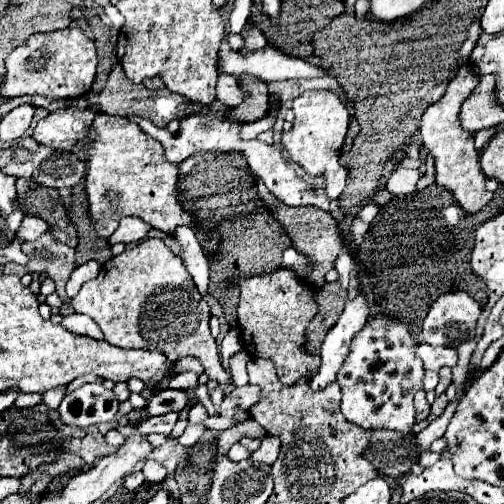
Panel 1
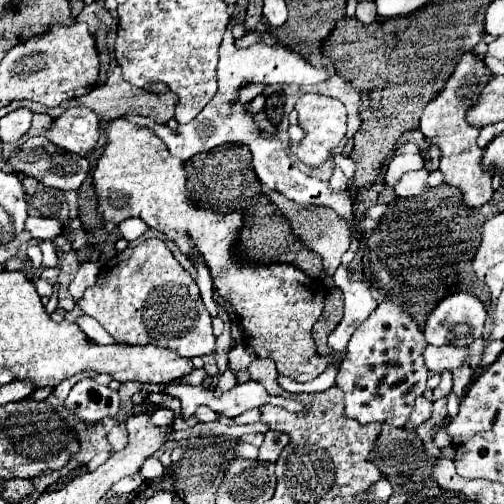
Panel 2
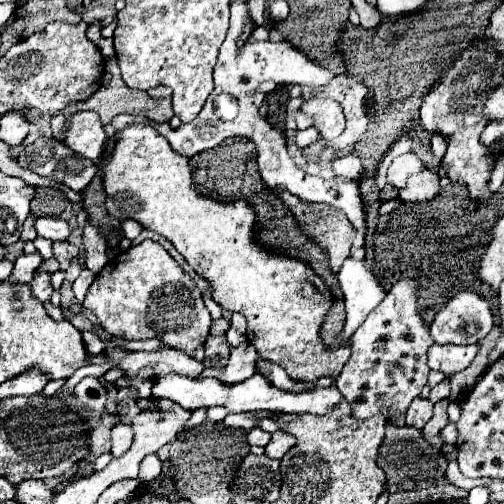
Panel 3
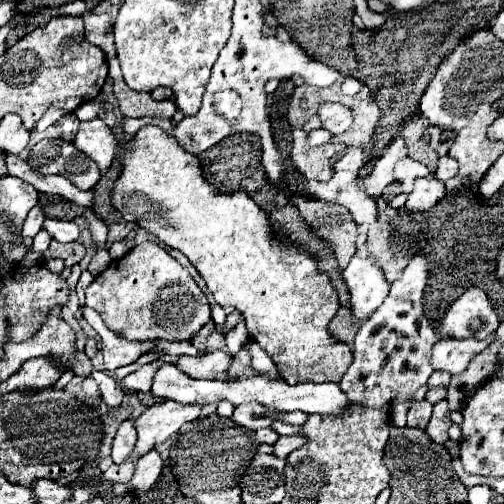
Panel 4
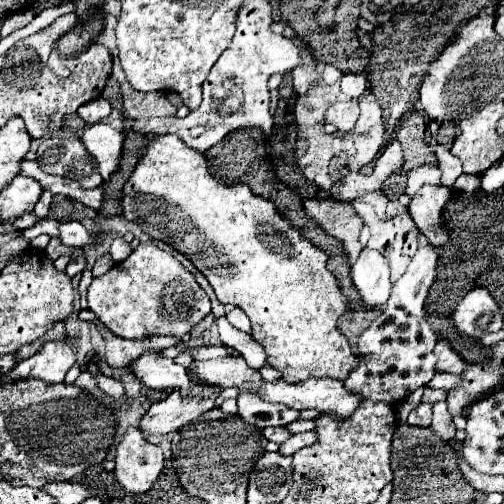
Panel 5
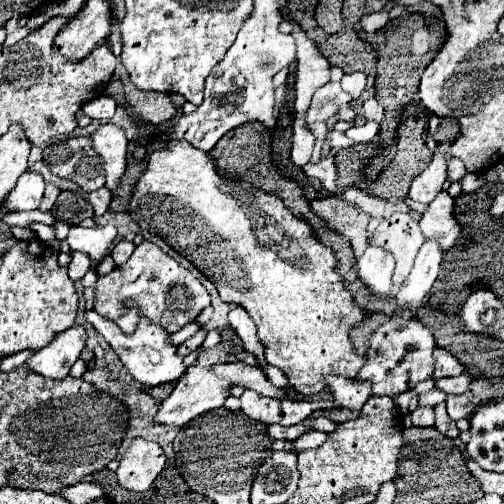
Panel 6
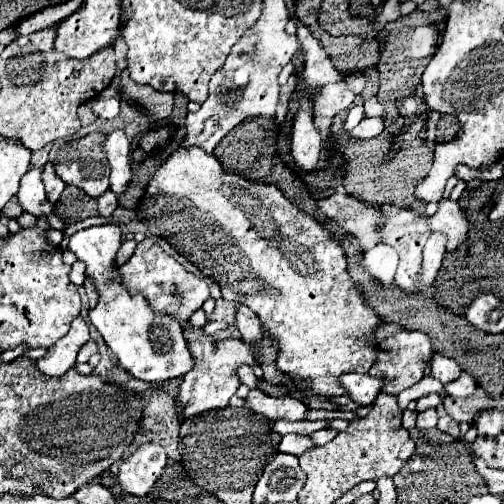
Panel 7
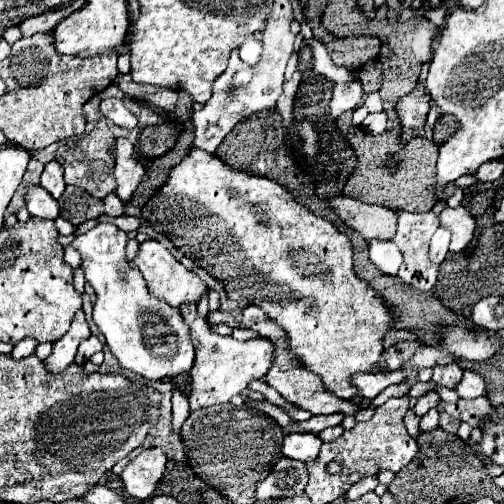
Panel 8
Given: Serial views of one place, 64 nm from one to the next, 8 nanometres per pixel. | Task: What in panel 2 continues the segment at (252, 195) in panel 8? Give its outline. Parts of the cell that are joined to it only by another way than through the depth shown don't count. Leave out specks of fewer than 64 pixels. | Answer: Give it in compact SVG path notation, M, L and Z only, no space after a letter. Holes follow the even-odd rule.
M114 118L114 120L104 120L100 122L100 128L106 130L106 146L102 156L96 160L94 166L94 192L98 198L98 206L96 212L102 218L104 230L112 232L122 220L126 218L142 218L150 228L164 232L170 240L174 240L180 250L194 262L198 258L198 254L204 256L206 266L210 268L212 280L214 280L214 288L218 290L220 296L224 296L224 300L228 300L234 308L234 312L240 318L240 324L244 328L244 340L248 346L254 348L256 356L260 358L272 358L276 362L278 374L288 376L296 382L308 382L314 380L320 372L324 372L326 364L328 364L328 356L322 358L316 354L314 348L314 340L310 336L310 330L314 326L314 322L318 320L320 312L322 312L322 298L324 298L324 284L320 280L314 280L310 276L306 276L304 272L296 270L290 264L274 264L274 266L252 266L248 262L242 262L234 256L234 242L242 224L242 214L240 212L228 212L228 214L220 214L214 210L204 210L204 208L196 208L190 200L188 200L188 190L186 190L186 172L184 172L184 164L176 158L172 158L168 154L166 144L154 136L152 132L148 132L148 128L140 128L132 122L128 122L126 118Z

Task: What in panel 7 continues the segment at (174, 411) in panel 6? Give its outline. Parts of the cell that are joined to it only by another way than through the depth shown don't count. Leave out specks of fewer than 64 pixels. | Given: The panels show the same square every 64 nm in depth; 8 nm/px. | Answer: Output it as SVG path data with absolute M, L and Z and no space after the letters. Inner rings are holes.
M194 330L194 332L186 332L186 340L190 344L190 352L194 356L194 366L192 370L184 376L178 394L174 398L174 406L184 404L182 410L182 418L188 420L200 412L212 410L212 408L224 408L228 404L228 400L236 394L240 380L236 376L236 368L240 364L254 364L260 362L242 340L220 340L214 342L210 336L202 336L202 330Z

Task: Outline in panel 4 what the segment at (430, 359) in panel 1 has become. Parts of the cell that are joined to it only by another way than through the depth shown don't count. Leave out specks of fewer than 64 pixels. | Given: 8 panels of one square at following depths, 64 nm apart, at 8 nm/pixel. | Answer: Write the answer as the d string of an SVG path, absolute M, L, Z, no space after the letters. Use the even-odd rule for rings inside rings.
M488 336L486 340L438 340L432 348L432 368L444 370L448 374L460 374L466 370L470 360L480 354L494 336Z

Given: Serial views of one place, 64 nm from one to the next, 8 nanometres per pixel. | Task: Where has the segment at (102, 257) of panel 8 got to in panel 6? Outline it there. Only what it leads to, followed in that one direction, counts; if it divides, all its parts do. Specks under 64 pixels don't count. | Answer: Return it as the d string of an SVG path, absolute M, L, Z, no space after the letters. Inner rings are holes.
M106 224L104 228L72 226L66 236L66 242L72 250L80 250L96 262L100 262L100 258L106 256L106 250L114 244L114 240L116 240L116 228L112 224ZM86 310L84 318L106 338L106 342L112 346L112 350L120 356L126 370L140 384L160 386L166 382L176 382L186 372L186 368L182 364L182 356L176 354L176 346L170 346L166 342L170 332L164 332L164 328L160 328L158 324L148 324L148 320L142 320L140 328L136 328L136 334L124 336L124 332L120 332L120 328L116 328L116 324L110 324L110 320L104 320L104 316L96 314L94 310Z

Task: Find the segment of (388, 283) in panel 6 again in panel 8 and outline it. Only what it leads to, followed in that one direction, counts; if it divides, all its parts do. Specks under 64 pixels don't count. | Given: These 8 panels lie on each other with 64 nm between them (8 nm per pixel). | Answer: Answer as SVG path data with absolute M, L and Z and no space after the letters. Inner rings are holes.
M374 240L368 246L370 252L370 260L372 264L386 276L396 276L400 264L402 264L402 256L400 250L396 248L396 244L392 244L390 240Z

